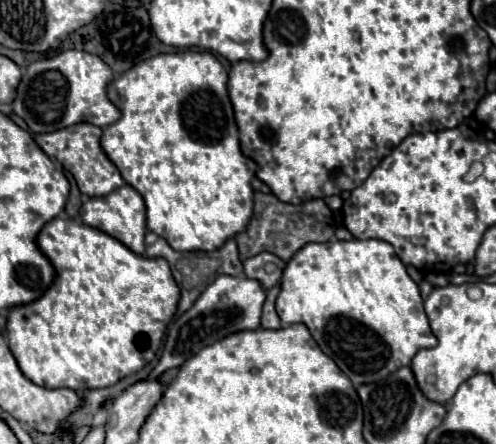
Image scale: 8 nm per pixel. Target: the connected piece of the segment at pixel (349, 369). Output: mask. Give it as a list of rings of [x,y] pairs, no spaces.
[[[380,239],[308,243],[302,247],[302,251],[298,251],[284,267],[276,311],[284,325],[304,323],[320,349],[334,359],[354,387],[384,379],[398,367],[410,365],[420,349],[430,349],[438,343],[428,325],[418,285],[410,279],[404,263],[394,253],[394,247]]]

